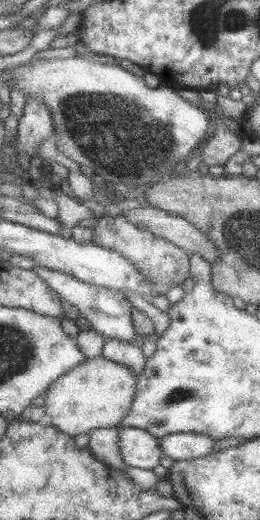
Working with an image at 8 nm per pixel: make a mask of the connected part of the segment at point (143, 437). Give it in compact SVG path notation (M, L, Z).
M127 427L120 429L121 456L132 467L153 469L163 457L161 438L145 429Z

